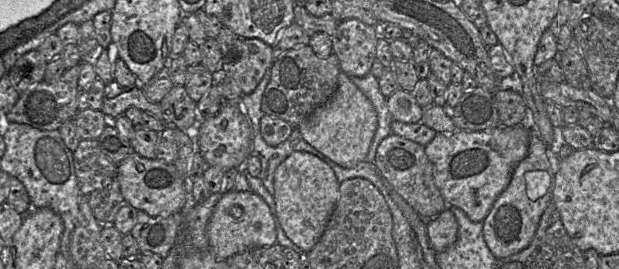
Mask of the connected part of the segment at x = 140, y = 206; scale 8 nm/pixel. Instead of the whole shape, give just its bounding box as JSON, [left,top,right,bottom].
[119,151,185,217]

